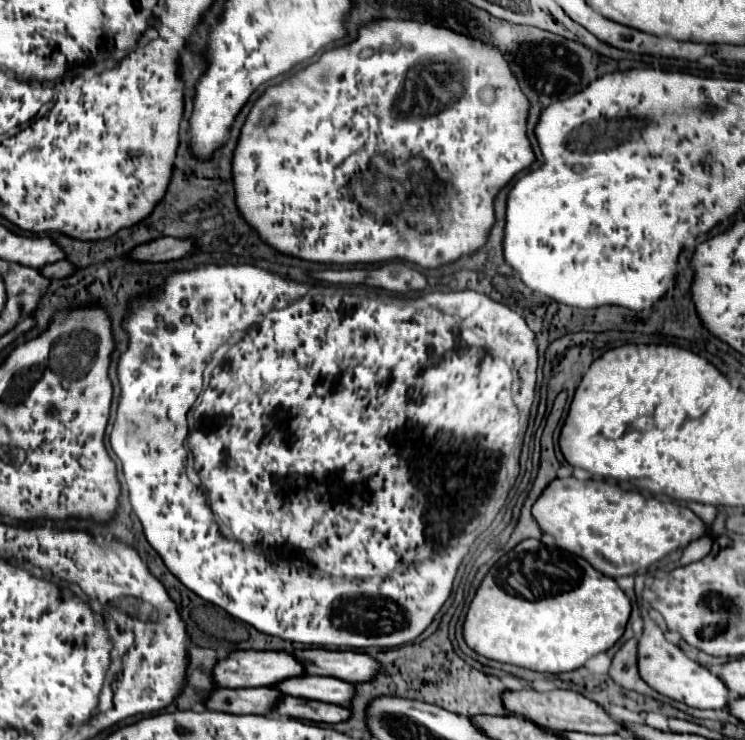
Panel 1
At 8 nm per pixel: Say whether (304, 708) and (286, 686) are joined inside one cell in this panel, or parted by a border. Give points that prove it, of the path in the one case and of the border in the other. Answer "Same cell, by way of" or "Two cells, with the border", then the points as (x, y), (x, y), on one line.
Two cells, with the border (284, 696), (302, 697), (303, 699), (312, 699), (315, 701), (323, 701), (323, 703), (332, 703), (333, 705), (349, 707)

